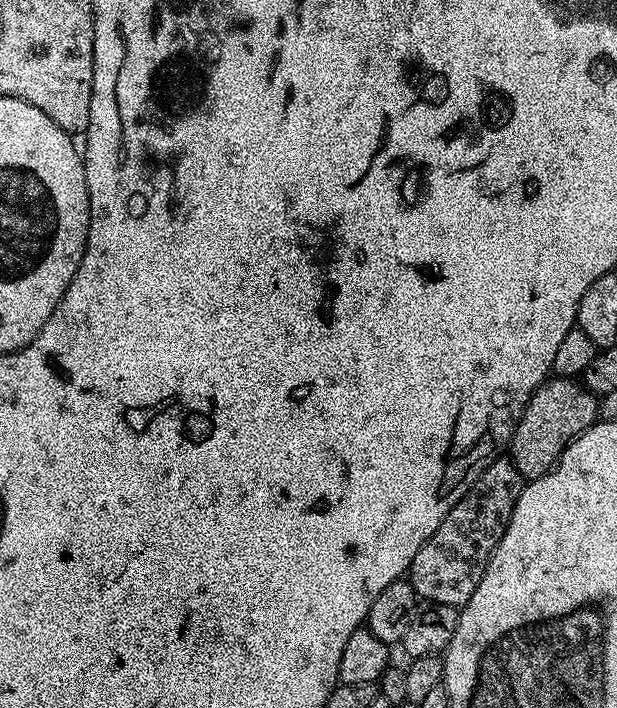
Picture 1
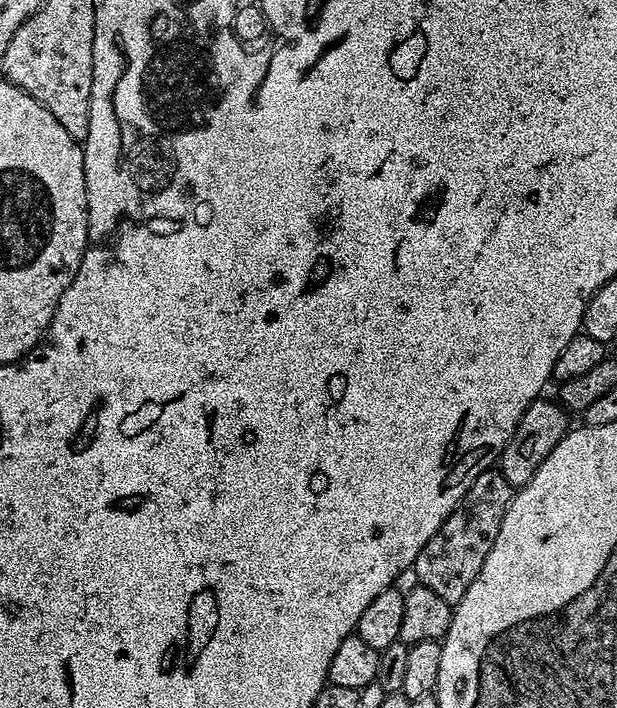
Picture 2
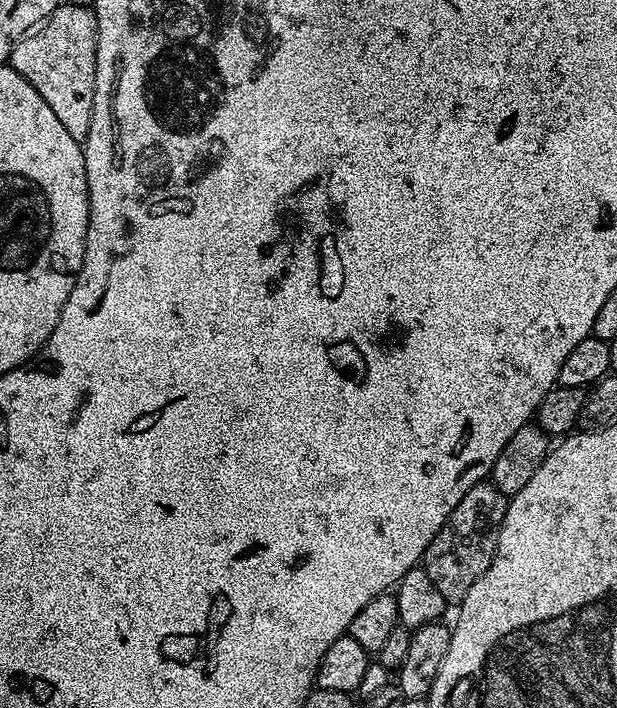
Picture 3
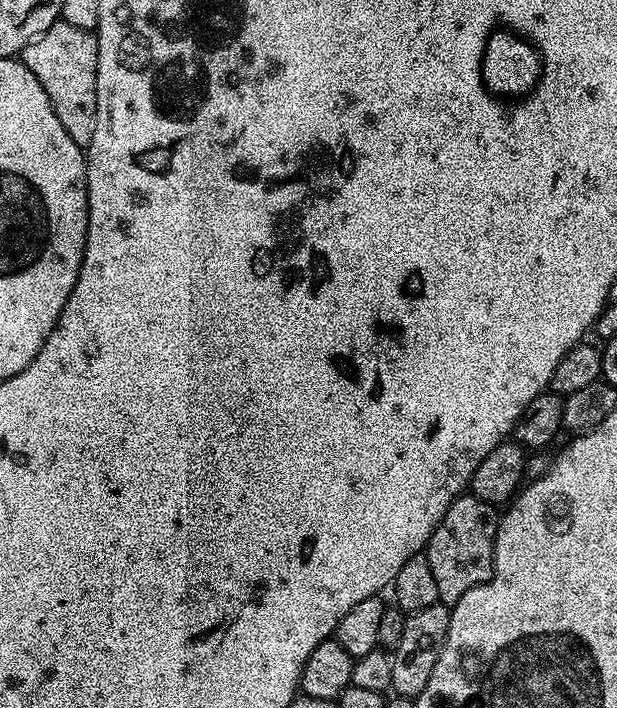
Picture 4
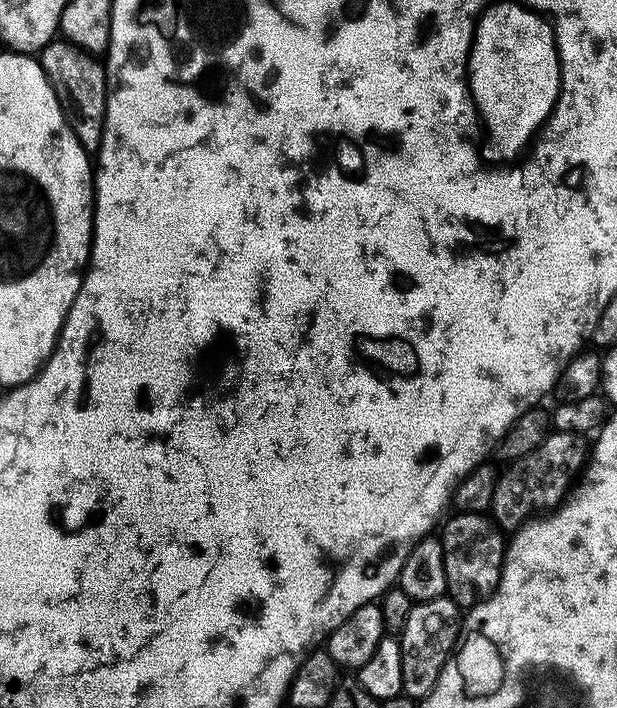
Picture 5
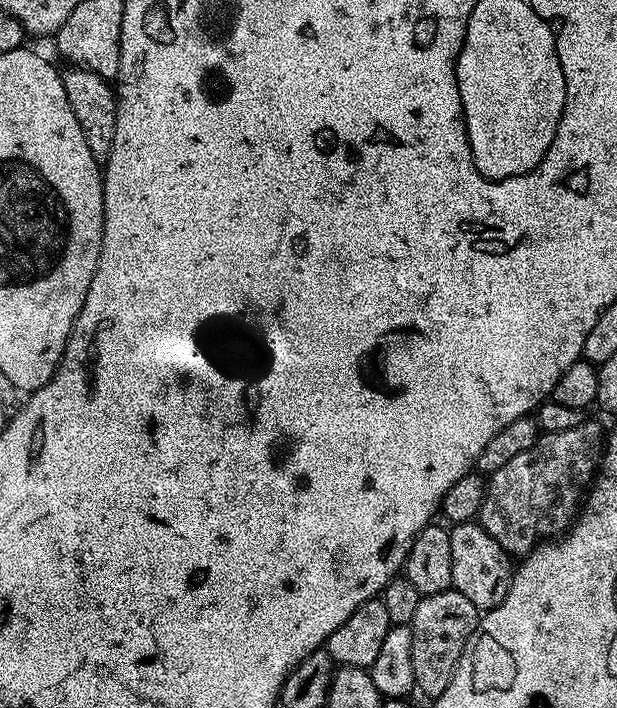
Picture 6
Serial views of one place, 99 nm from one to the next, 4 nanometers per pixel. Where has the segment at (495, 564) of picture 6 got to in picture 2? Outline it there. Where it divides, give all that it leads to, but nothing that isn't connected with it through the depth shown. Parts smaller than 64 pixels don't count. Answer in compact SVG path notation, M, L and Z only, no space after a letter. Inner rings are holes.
M498 470L478 474L470 490L466 490L466 494L460 499L460 505L448 515L446 522L442 522L434 538L430 538L426 546L422 546L414 565L414 573L416 572L417 576L415 579L418 583L434 590L438 598L455 606L462 598L462 594L466 594L470 582L478 578L478 570L482 570L482 562L486 562L486 554L490 554L490 546L494 546L494 538L498 538L498 526L502 526L502 518L506 518L506 510L512 504L513 495L512 485L506 482L506 478Z

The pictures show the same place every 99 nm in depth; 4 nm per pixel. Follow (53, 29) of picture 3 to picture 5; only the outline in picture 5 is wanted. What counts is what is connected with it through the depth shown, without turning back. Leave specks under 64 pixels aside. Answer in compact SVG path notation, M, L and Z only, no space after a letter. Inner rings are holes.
M63 38L53 39L52 43L39 53L38 59L40 65L44 67L44 73L48 75L48 80L54 86L54 94L78 142L82 142L82 146L89 154L99 153L104 133L104 111L110 87L106 79L105 65L101 61L99 64L96 61L99 59L93 53L86 52L77 44L70 44Z

